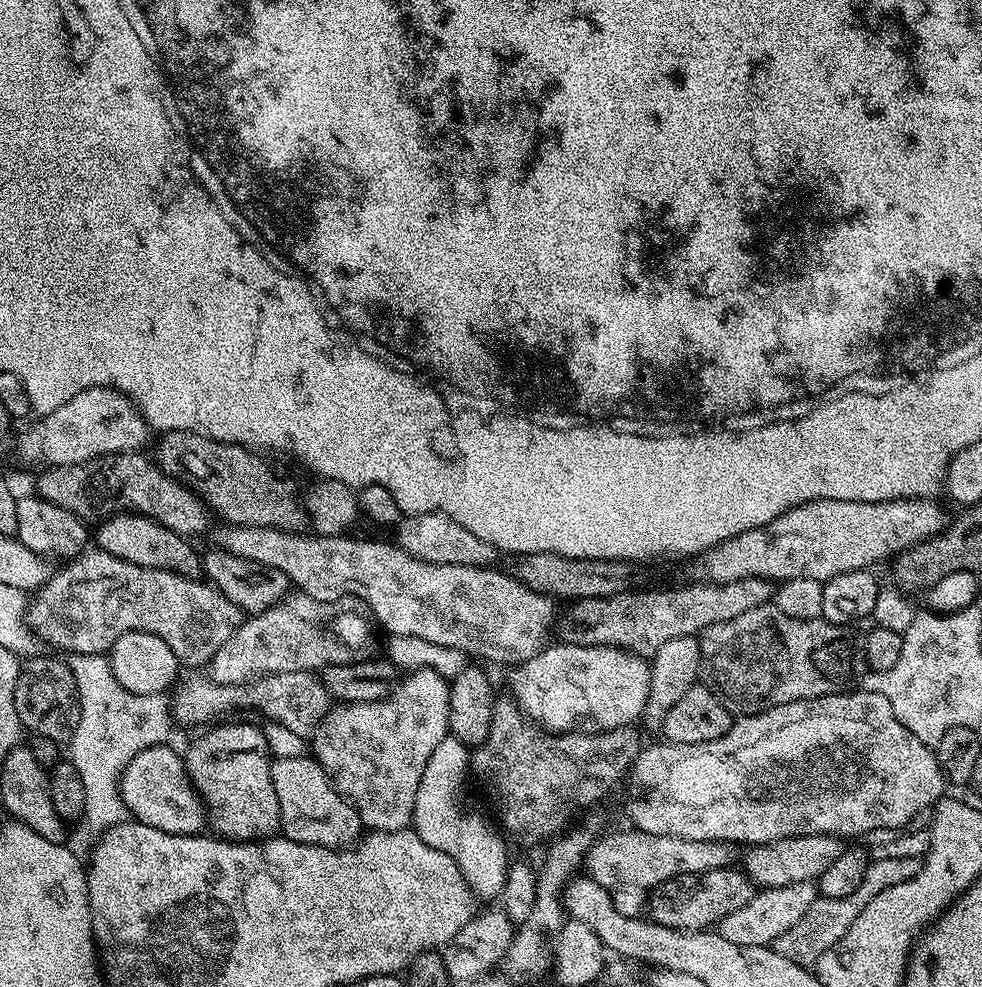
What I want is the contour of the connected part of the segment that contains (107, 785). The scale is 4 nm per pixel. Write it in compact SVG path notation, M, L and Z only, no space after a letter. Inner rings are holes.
M107 655L72 656L70 667L80 695L80 721L70 745L70 761L77 768L86 792L82 824L95 834L103 834L126 819L119 785L124 767L140 752L169 739L167 736L174 729L172 710L167 695L130 694L114 678Z

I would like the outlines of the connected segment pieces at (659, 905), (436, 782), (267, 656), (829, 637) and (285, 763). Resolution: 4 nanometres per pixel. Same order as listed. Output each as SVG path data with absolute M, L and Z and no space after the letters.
M736 866L693 876L676 876L651 893L650 916L662 926L680 928L683 932L702 932L719 925L720 920L726 918L726 914L742 910L742 906L746 906L746 902L750 902L750 898L754 898L757 891L757 885L748 879L747 872Z
M448 735L434 748L430 762L426 762L422 782L418 782L418 798L414 798L412 824L422 842L454 858L477 898L484 901L496 896L497 899L503 893L508 873L508 848L497 825L492 825L482 813L468 808L468 792L464 789L467 780L470 780L469 745Z
M301 592L291 593L270 610L255 613L241 623L229 642L212 659L210 678L222 685L238 685L274 673L320 672L331 665L373 659L377 653L373 621L367 615L364 617L352 604L353 601L348 598L326 603Z
M769 602L730 622L714 622L714 626L705 628L699 633L700 674L699 683L712 691L714 698L726 706L733 717L753 716L770 710L774 706L786 706L786 702L813 700L819 696L843 694L861 679L862 648L852 641L852 636L843 624L831 624L829 620L795 620L786 618L775 603Z
M311 755L275 757L270 776L274 778L274 794L278 794L283 839L337 850L355 845L361 839L362 825L356 808L335 788L324 767Z

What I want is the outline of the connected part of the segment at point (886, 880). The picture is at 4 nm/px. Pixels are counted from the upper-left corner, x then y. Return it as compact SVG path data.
M914 857L870 860L866 870L866 878L858 890L847 895L846 898L826 899L821 896L817 897L813 906L810 906L810 909L803 914L801 921L796 922L794 926L780 935L772 947L796 965L807 968L813 967L826 950L845 936L846 931L854 924L854 918L872 898L876 897L882 890L890 889L890 887L901 882L910 881L917 876L921 867L921 859Z

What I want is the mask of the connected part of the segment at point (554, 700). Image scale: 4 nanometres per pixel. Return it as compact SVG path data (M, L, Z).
M553 643L534 658L515 665L508 676L511 699L516 701L520 711L534 724L549 732L571 732L577 726L609 732L615 728L635 725L644 715L646 698L650 694L650 664L643 656L624 652L621 648L607 646L582 646L581 644Z

